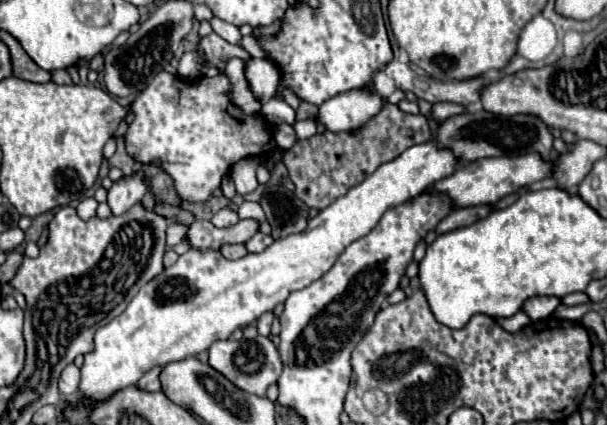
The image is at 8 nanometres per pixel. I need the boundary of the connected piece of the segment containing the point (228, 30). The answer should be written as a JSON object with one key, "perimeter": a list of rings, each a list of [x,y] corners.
{"perimeter":[[[213,16],[213,18],[211,18],[211,28],[213,28],[221,38],[229,40],[231,44],[237,44],[239,38],[241,38],[239,28],[233,26],[233,24],[229,24],[229,22],[225,22],[225,20],[221,20],[221,18],[215,18],[215,16]]]}

